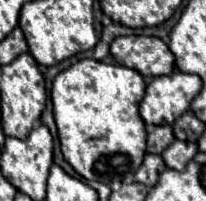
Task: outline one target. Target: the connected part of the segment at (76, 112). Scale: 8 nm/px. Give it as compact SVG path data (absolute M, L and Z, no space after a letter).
M81 59L55 77L51 99L61 151L81 177L101 183L135 181L135 169L139 169L147 153L145 121L139 115L143 95L143 75L125 65Z

